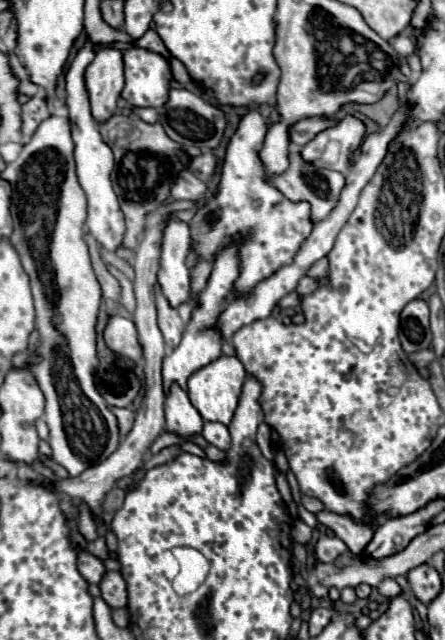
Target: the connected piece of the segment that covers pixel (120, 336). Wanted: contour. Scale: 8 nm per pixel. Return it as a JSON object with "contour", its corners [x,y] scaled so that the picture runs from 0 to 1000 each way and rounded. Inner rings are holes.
{"contour":[[[267,491],[249,494],[240,500],[231,528],[245,547],[254,547],[254,553],[299,566],[312,566],[321,559],[321,547],[308,531],[308,513],[290,497],[276,497]]]}

